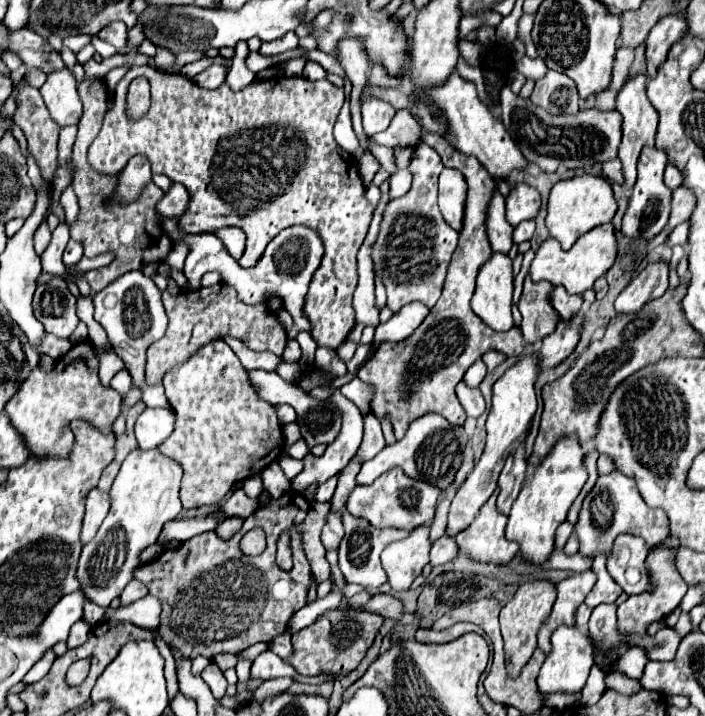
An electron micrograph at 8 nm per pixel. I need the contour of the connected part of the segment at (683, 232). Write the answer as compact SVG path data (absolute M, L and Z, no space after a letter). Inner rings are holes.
M684 222L684 224L676 226L676 228L670 232L670 236L668 236L668 240L666 240L664 244L666 244L668 248L674 248L674 246L678 246L678 244L684 244L686 238L688 238L688 224Z

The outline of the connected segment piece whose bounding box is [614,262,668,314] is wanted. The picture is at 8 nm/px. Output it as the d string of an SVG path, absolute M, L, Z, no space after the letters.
M648 264L616 298L616 314L634 314L646 302L660 298L668 290L668 264Z

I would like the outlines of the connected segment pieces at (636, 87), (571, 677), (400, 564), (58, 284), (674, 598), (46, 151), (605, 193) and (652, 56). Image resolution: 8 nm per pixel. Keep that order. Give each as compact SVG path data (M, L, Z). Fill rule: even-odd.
M636 76L630 78L624 88L618 92L616 98L616 108L622 114L622 144L618 150L618 158L622 162L622 172L624 172L624 188L632 190L636 184L636 162L640 156L640 150L644 146L654 146L654 136L656 136L656 128L658 128L658 112L654 110L654 106L648 102L646 98L646 76Z
M560 626L552 634L552 650L542 664L538 676L538 688L544 694L552 694L552 692L576 694L584 688L592 664L594 664L594 656L592 656L592 644L588 642L588 636L582 634L582 630L576 626Z
M420 526L410 532L408 538L392 542L382 552L382 566L388 574L388 582L394 590L408 590L414 578L428 564L432 542L430 526Z
M52 278L48 284L36 288L34 312L48 334L66 340L80 322L76 314L76 296L68 290L68 284L62 278Z
M664 544L662 546L654 546L650 550L650 554L646 558L646 568L648 568L648 574L650 574L650 588L652 590L628 596L628 600L618 606L618 632L620 634L644 636L652 622L664 620L680 604L682 596L688 590L688 584L684 584L678 568L674 564L674 556L676 556L676 550L668 548Z
M28 84L20 86L18 112L14 114L14 120L22 128L40 172L52 172L54 180L58 170L58 124L50 118L36 88Z
M582 174L568 180L560 180L552 186L548 198L548 214L546 214L546 228L552 238L560 242L564 250L572 248L572 244L590 228L598 224L606 224L616 214L616 200L612 196L612 188L606 178Z
M684 14L664 16L648 34L646 40L646 64L650 74L654 74L668 56L668 50L674 42L678 42L686 34L686 18Z

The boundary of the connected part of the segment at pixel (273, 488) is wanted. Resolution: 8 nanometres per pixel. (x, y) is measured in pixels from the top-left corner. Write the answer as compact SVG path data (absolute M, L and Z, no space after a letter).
M272 462L262 472L264 490L271 494L273 499L278 499L291 489L291 484L277 462Z

